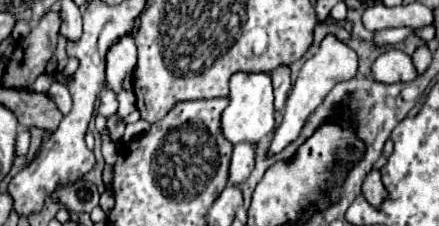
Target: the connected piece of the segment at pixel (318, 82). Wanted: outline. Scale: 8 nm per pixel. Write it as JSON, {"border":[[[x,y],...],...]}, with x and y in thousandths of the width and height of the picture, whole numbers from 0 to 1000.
{"border":[[[743,150],[738,177],[729,186],[729,212],[724,230],[692,274],[692,292],[683,301],[679,319],[679,345],[665,381],[665,407],[656,425],[656,451],[651,451],[651,487],[647,487],[647,531],[642,549],[629,566],[629,593],[624,593],[624,619],[620,619],[620,646],[615,646],[615,681],[629,681],[638,673],[642,655],[651,655],[665,619],[679,611],[679,584],[697,531],[697,513],[720,487],[720,469],[738,442],[738,425],[761,389],[761,372],[779,363],[779,354],[797,354],[806,345],[811,327],[811,301],[815,301],[815,257],[811,257],[811,230],[784,195],[765,150]]]}

